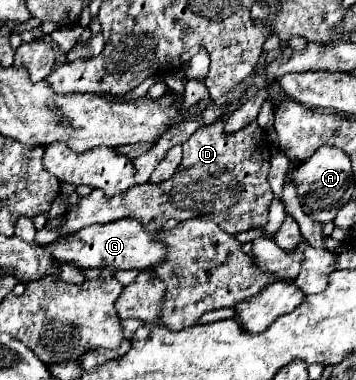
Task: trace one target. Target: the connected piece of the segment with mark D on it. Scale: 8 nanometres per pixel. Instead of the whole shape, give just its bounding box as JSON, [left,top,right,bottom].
[35,121,273,245]

